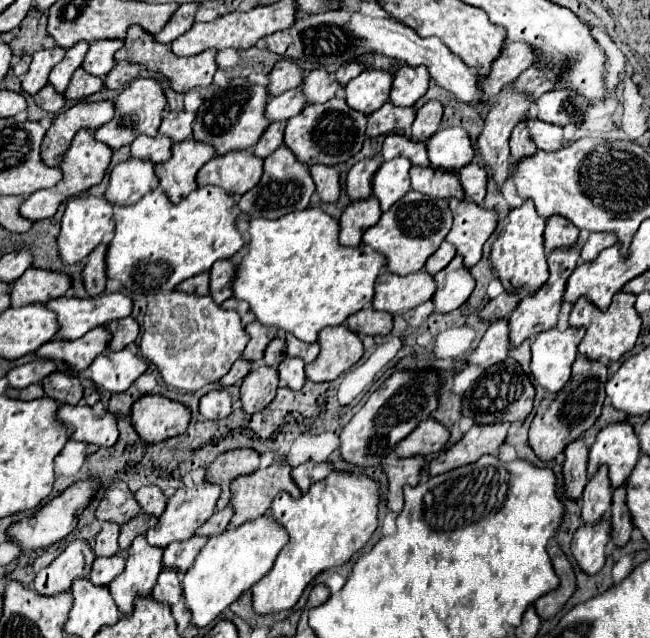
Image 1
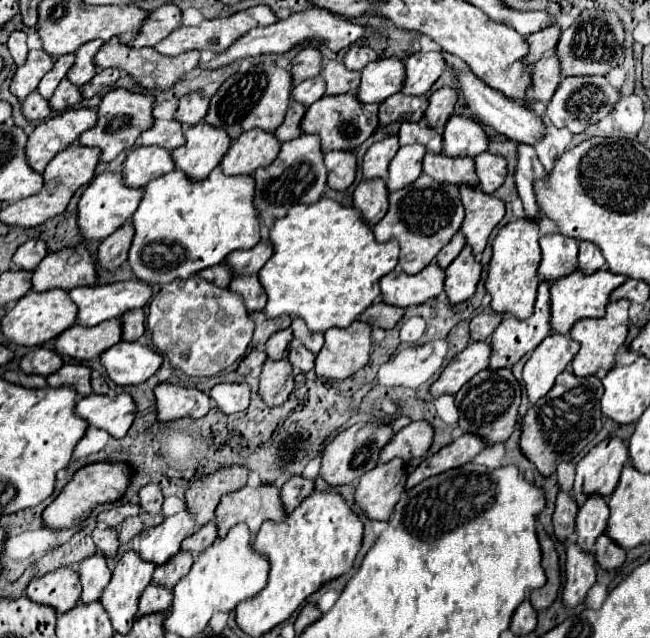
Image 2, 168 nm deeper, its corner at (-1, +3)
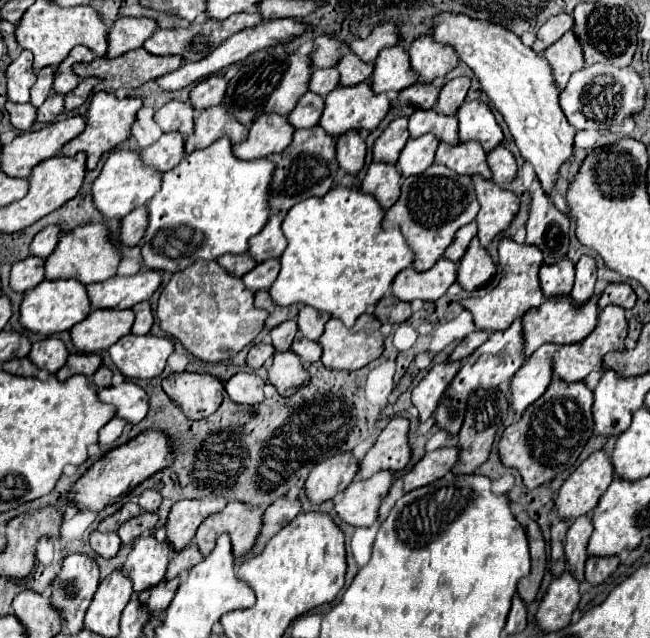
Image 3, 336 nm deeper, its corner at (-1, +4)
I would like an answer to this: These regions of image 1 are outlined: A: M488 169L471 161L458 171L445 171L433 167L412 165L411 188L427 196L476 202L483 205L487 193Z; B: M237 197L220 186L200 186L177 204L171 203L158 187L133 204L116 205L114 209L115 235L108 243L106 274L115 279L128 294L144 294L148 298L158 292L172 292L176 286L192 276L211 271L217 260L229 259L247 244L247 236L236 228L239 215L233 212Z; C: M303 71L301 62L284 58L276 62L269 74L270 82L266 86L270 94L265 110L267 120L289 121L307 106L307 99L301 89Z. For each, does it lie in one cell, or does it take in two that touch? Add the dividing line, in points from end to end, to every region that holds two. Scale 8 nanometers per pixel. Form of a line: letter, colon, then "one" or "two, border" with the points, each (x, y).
A: two, border (458, 171), (459, 181), (465, 198)
B: one
C: two, border (300, 87), (293, 87), (270, 97)

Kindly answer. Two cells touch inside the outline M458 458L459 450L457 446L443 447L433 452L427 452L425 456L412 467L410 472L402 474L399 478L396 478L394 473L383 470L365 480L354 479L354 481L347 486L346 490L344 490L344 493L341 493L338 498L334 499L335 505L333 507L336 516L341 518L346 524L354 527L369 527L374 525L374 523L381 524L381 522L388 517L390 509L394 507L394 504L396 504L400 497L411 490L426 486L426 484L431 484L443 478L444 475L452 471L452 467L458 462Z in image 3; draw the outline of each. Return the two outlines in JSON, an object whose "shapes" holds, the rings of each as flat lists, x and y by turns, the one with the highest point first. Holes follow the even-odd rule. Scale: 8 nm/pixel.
{"shapes":[[[457,446,443,447,433,452,429,451,412,467,410,472,402,474,399,478,395,477,390,491,380,503,380,507,378,507,377,523,381,524,388,517,390,509,404,494,440,480,448,472,452,471,452,467,458,462,458,458,459,450]],[[383,470,365,480,354,479,344,493,334,499,336,516,354,527,369,527,377,523,378,507,390,491,394,475]]]}

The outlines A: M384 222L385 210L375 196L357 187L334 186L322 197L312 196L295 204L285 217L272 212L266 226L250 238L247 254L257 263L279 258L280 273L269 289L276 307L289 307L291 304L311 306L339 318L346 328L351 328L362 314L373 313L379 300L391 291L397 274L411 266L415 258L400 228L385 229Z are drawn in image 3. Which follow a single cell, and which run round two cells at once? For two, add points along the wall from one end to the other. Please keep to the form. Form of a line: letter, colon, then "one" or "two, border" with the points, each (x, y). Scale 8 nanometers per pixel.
A: two, border (283, 217), (280, 228), (286, 238), (286, 246), (279, 257)

